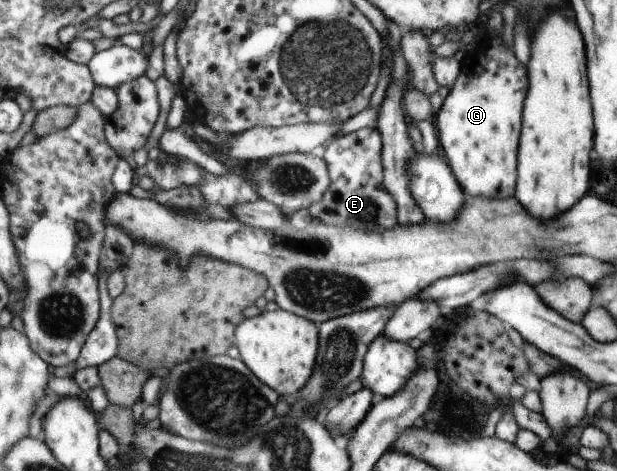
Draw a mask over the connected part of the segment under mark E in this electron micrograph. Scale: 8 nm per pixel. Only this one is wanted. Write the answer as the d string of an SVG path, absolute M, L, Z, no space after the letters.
M362 128L331 140L325 145L322 159L328 170L329 189L320 202L307 207L311 217L326 225L356 227L362 231L384 231L397 223L397 205L382 187L382 141L379 131Z

